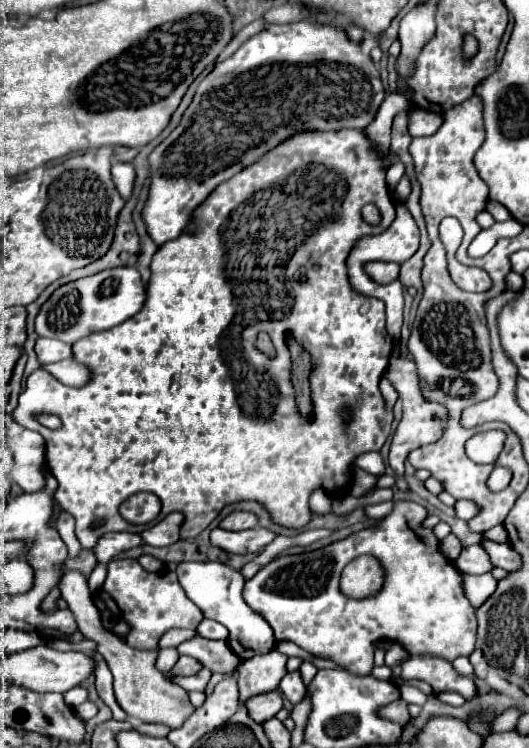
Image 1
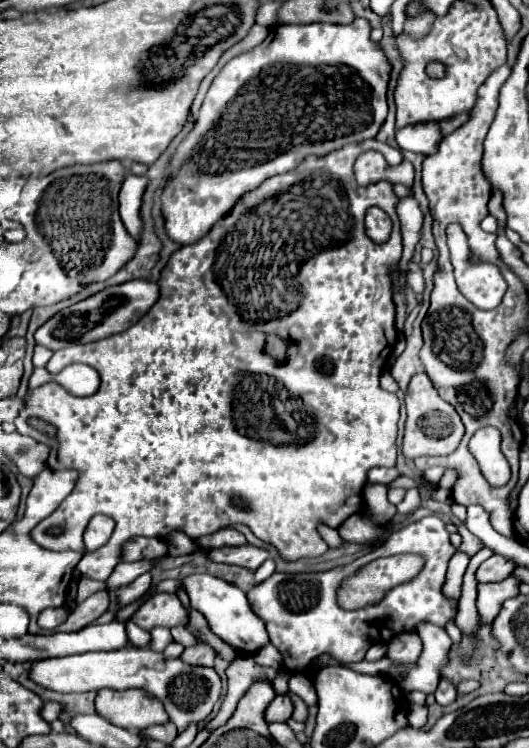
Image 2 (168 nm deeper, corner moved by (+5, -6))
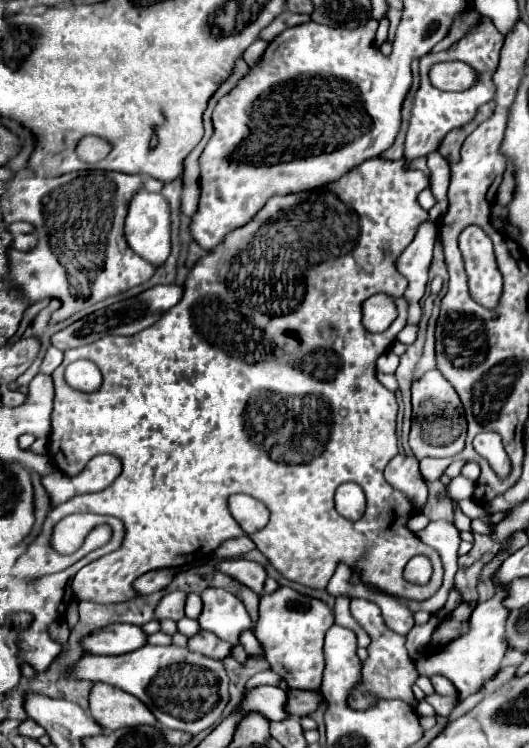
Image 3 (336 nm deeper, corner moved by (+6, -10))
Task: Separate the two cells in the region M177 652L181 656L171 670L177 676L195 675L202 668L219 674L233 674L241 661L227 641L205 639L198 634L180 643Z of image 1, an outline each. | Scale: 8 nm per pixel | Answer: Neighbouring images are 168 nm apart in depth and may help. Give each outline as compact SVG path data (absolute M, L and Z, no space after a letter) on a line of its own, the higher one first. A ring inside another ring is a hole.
M198 634L180 643L177 652L181 656L190 656L200 661L203 668L225 675L235 673L241 661L232 648L229 648L227 641L205 639Z
M182 655L178 661L176 661L176 665L174 665L171 672L177 676L190 676L200 672L202 668L203 666L200 664L200 661L193 659L190 656Z

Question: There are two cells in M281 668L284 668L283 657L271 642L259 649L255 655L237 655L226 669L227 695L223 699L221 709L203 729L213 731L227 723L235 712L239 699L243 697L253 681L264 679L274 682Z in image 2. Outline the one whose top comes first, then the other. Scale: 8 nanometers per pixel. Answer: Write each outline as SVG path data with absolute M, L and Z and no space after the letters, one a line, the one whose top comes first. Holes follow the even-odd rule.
M271 642L265 645L265 647L262 647L262 649L259 649L252 657L255 660L255 663L258 663L263 667L275 668L278 670L284 668L281 652L278 651Z
M237 655L226 669L227 695L223 699L221 709L203 729L213 731L227 723L235 712L239 699L243 697L253 681L264 679L265 681L274 682L277 673L278 669L263 667L255 663L252 656Z

